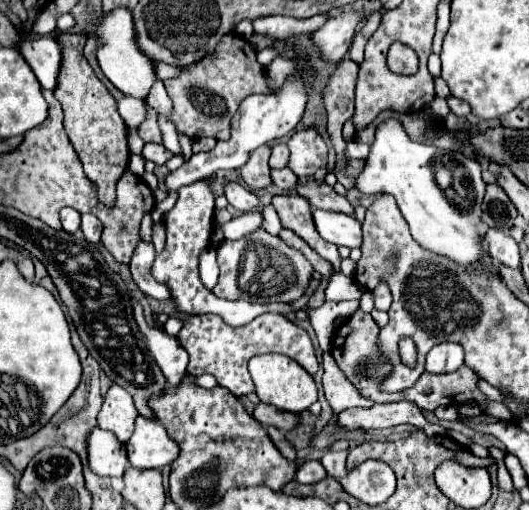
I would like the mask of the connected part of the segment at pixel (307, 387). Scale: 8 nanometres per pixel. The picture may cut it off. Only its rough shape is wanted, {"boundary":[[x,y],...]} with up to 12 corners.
{"boundary":[[257,355],[249,373],[263,403],[301,413],[313,377],[285,355]]}

